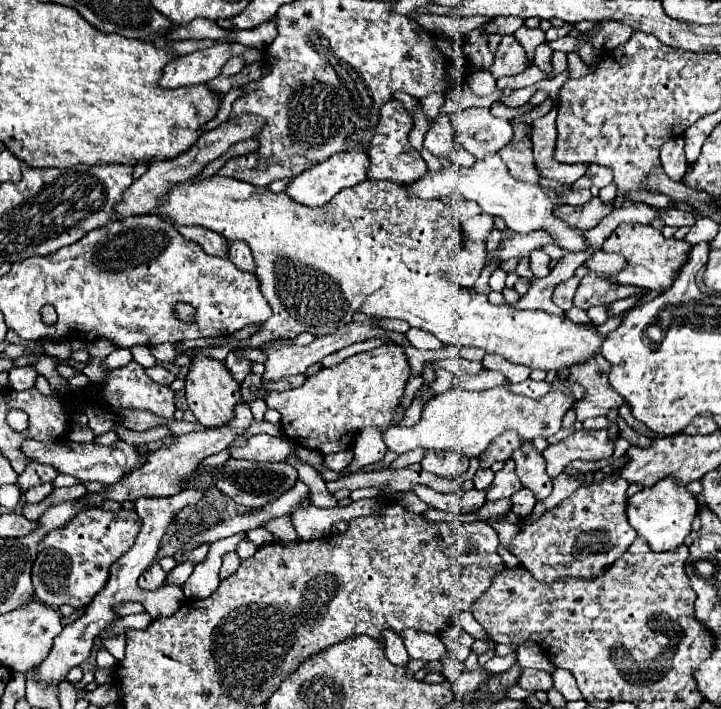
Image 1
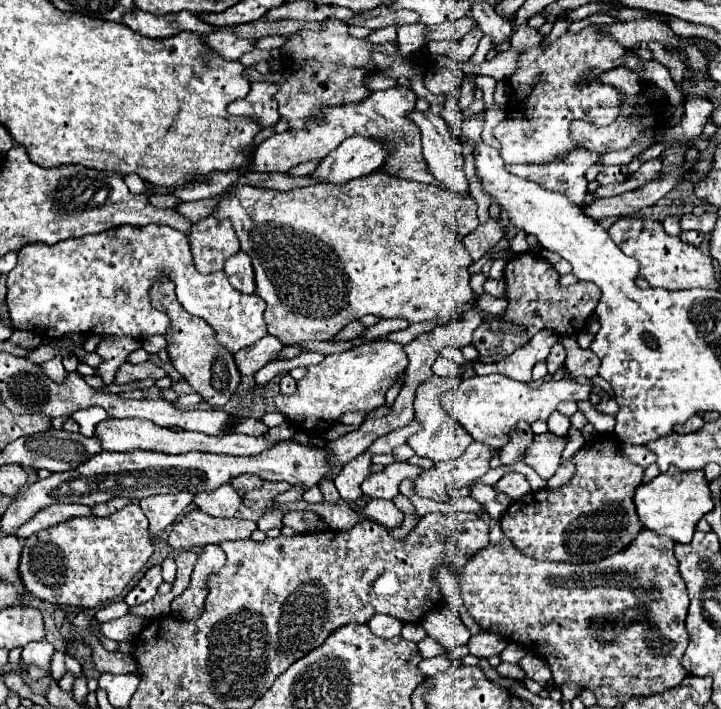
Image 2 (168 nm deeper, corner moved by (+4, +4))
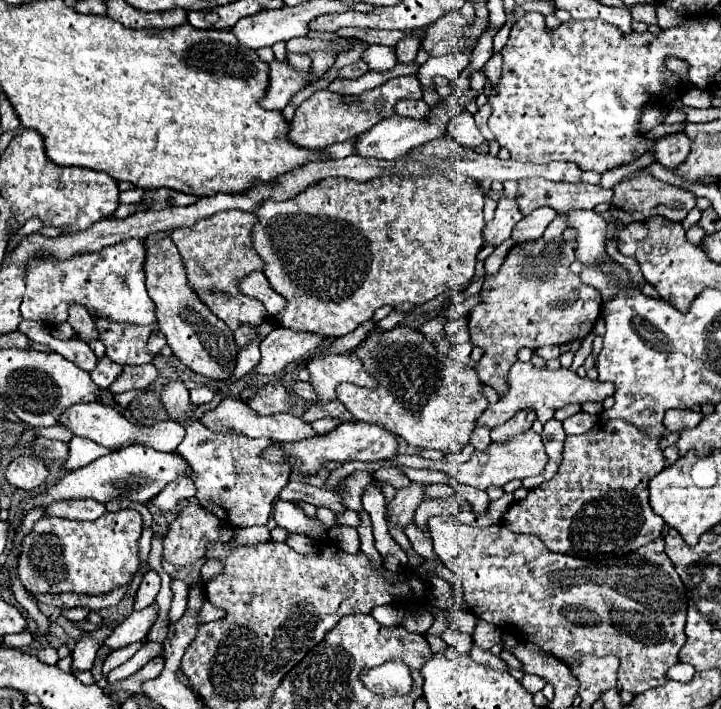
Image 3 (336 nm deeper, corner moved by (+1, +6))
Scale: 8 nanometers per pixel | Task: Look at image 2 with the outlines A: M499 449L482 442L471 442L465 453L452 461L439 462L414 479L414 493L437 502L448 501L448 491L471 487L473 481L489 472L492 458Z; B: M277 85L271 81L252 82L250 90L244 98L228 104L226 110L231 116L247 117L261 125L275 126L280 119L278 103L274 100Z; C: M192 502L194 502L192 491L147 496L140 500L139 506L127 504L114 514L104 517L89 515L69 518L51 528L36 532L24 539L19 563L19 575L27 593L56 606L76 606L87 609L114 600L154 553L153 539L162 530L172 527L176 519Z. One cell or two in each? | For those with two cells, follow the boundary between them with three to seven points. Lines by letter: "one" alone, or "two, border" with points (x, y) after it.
A: one
B: one
C: two, border (140, 505), (148, 522), (148, 534), (152, 540)

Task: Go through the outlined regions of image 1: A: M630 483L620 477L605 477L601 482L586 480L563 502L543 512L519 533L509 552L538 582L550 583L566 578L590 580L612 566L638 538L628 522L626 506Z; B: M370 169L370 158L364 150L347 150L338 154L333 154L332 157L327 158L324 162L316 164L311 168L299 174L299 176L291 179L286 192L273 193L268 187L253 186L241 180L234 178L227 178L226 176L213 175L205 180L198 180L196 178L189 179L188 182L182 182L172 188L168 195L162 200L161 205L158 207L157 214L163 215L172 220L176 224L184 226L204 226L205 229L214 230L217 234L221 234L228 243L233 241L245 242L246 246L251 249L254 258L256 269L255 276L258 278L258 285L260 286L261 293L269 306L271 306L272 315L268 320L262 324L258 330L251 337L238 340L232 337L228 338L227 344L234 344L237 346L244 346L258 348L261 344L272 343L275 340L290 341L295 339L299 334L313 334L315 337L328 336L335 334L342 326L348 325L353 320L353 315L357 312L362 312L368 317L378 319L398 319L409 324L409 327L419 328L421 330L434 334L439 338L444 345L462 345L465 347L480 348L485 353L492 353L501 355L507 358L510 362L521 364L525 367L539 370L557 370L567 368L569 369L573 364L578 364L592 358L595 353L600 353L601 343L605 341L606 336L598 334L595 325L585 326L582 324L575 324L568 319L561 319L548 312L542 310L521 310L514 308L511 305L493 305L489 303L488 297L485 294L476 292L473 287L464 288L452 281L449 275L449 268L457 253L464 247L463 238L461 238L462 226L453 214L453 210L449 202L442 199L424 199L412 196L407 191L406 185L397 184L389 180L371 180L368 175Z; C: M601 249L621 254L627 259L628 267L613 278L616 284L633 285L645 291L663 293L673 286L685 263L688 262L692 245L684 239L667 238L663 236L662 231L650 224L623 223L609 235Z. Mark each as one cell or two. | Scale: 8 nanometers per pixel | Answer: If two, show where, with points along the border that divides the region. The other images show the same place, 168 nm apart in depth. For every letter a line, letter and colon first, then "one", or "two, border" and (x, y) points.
A: one
B: two, border (369, 178), (342, 189), (326, 203), (316, 207), (300, 203), (285, 193)
C: one

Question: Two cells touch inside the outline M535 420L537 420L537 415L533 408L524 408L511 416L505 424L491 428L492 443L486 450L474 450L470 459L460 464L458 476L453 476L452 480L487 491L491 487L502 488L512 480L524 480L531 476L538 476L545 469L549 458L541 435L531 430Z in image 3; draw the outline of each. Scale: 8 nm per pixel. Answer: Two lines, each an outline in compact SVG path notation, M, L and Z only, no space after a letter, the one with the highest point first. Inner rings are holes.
M533 408L521 409L505 424L491 428L490 438L492 442L511 440L512 437L530 430L535 420L537 420L537 415Z
M530 429L512 437L511 440L492 442L486 450L474 450L470 459L460 464L458 476L453 476L452 480L482 491L490 490L491 487L502 488L512 480L538 476L545 469L548 459L541 435Z

